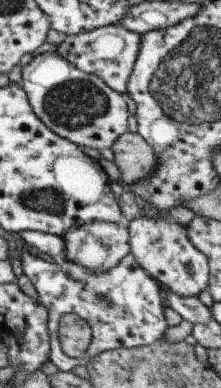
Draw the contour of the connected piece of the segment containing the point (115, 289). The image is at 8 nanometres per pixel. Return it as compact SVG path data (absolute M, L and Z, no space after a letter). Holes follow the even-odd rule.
M27 249L18 254L23 274L32 281L40 303L49 311L48 332L51 360L61 372L70 372L77 365L87 365L90 357L119 348L135 348L155 343L166 331L165 299L162 285L153 279L136 261L133 254L126 255L117 267L93 273L73 262L51 263L33 256ZM73 313L83 318L92 331L92 340L84 357L69 357L63 353L58 336L59 320Z

